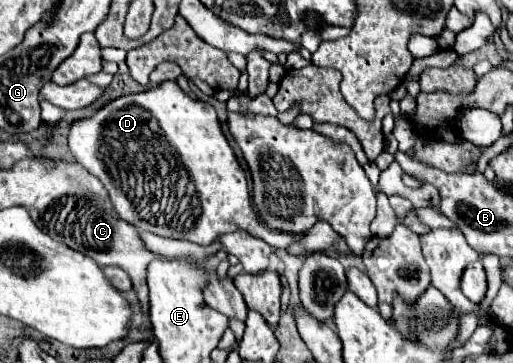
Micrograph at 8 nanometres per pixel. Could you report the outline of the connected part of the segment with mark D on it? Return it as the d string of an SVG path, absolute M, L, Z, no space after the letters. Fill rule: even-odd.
M173 80L161 82L159 86L137 94L119 96L95 110L89 118L75 120L69 128L67 144L75 160L103 182L115 212L137 230L153 232L165 238L191 240L203 246L211 244L219 234L235 230L247 230L253 236L263 238L273 248L287 248L305 236L279 236L257 222L247 190L247 178L221 132L215 108L209 102L191 98Z

